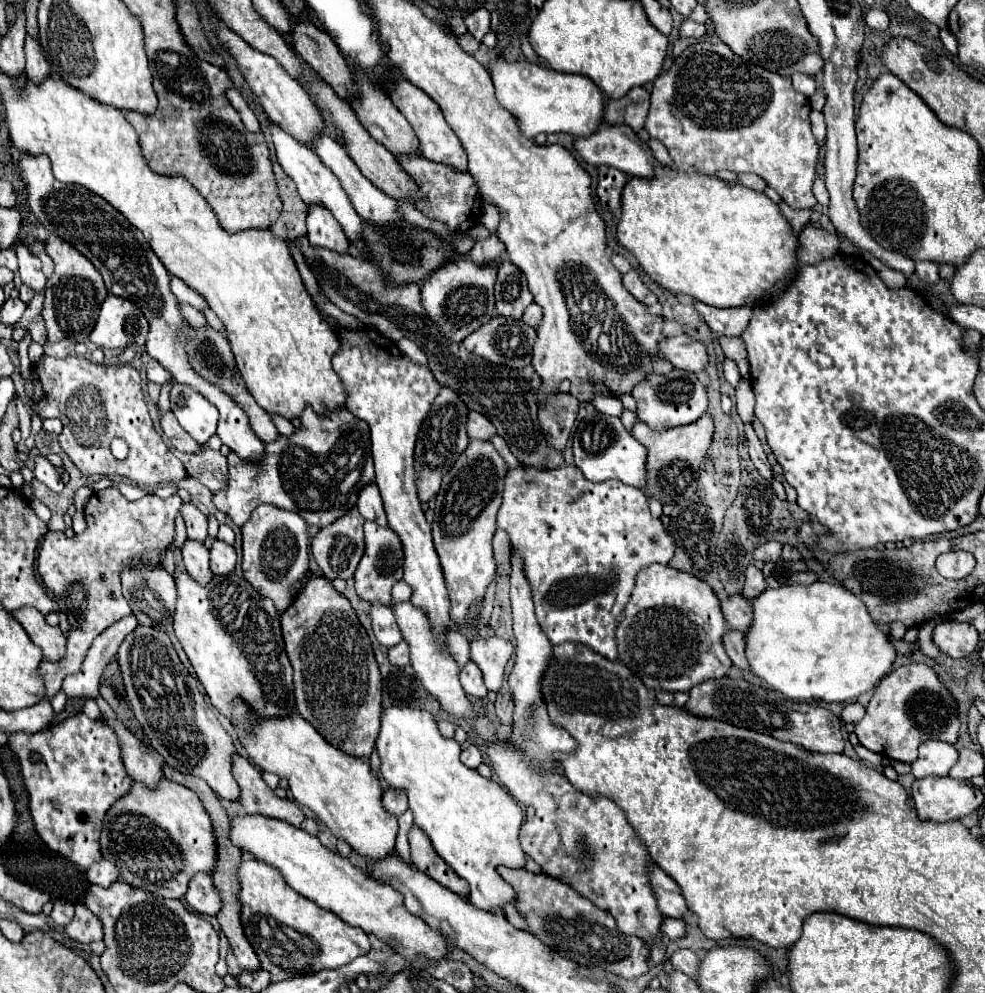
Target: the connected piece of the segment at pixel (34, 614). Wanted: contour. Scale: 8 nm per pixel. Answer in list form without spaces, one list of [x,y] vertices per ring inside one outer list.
[[[33,607],[17,609],[11,613],[27,631],[31,641],[43,649],[43,659],[47,661],[61,661],[65,657],[65,635],[61,633],[59,627],[49,627],[45,623],[45,615],[39,613]]]

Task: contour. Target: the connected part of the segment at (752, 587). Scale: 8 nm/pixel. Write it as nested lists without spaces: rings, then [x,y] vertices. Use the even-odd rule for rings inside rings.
[[[751,563],[745,571],[745,585],[743,585],[743,591],[741,595],[745,599],[755,599],[759,593],[763,593],[767,589],[765,585],[765,579],[763,579],[763,573]]]

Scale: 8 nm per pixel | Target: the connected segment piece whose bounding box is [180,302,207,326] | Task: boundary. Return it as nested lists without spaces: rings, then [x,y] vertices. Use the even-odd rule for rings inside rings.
[[[180,302],[180,305],[181,312],[190,324],[195,324],[196,326],[204,326],[207,324],[205,317],[195,308],[183,302]]]

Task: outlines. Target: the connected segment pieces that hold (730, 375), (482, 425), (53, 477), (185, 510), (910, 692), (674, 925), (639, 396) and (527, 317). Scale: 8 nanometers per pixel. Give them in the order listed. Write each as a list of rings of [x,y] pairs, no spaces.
[[[725,357],[725,361],[723,361],[723,375],[725,375],[725,379],[727,379],[733,387],[735,387],[735,385],[739,383],[739,379],[741,379],[735,361],[731,361],[731,359],[727,359],[727,357]]]
[[[469,411],[467,433],[469,433],[469,439],[483,439],[483,441],[489,441],[491,437],[497,435],[497,429],[493,429],[493,425],[491,425],[481,413]]]
[[[44,456],[37,457],[33,475],[37,480],[45,483],[49,489],[56,493],[60,493],[65,486],[55,467]]]
[[[183,503],[181,515],[187,527],[187,537],[195,541],[205,541],[207,537],[207,517],[197,509],[195,503]]]
[[[911,663],[883,677],[867,705],[865,717],[855,725],[855,735],[859,737],[859,743],[873,753],[879,753],[895,761],[913,763],[917,759],[917,749],[923,741],[957,741],[957,707],[929,665]]]
[[[663,917],[661,923],[661,933],[667,939],[679,939],[685,935],[685,923],[683,919],[673,919],[673,917]]]
[[[673,369],[667,375],[649,373],[643,381],[639,381],[633,387],[631,395],[637,401],[637,411],[635,411],[637,421],[645,423],[647,427],[651,427],[655,431],[695,423],[707,411],[707,391],[705,391],[705,387],[699,383],[695,373],[681,371],[681,369]]]
[[[531,303],[531,305],[525,309],[521,321],[525,321],[527,325],[531,325],[533,329],[537,329],[539,323],[541,323],[541,317],[543,317],[543,309],[541,309],[537,303]]]

